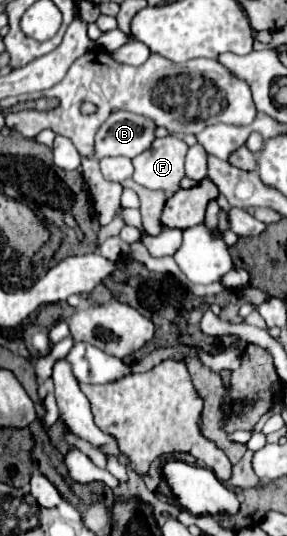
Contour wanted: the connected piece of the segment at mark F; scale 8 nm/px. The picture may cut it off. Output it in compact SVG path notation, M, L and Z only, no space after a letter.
M179 137L155 139L149 151L133 159L133 179L147 189L161 189L173 195L181 189L179 183L185 177L185 155L187 145Z

